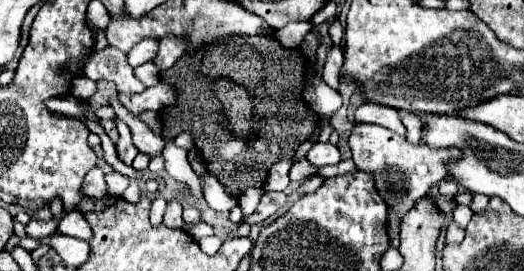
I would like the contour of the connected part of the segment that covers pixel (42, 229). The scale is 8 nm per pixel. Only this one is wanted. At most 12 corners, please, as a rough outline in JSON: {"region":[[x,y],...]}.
{"region":[[63,211],[59,217],[49,221],[27,223],[29,237],[47,237],[53,235],[61,217],[67,215]]}

